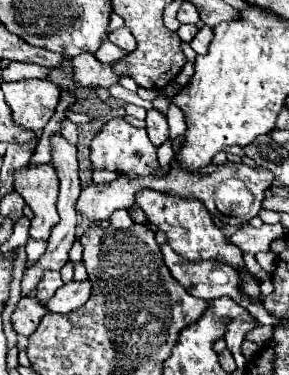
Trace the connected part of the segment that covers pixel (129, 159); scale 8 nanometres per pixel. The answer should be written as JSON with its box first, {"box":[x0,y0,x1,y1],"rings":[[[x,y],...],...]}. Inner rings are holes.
{"box":[90,118,160,176],"rings":[[[112,118],[104,128],[102,132],[92,140],[92,146],[90,146],[90,158],[92,158],[92,164],[94,164],[94,170],[114,170],[118,174],[140,174],[140,176],[146,176],[146,174],[152,174],[154,170],[160,168],[158,160],[156,160],[156,146],[152,146],[152,142],[148,140],[148,134],[146,130],[140,130],[140,128],[134,128],[132,124],[128,124],[124,118]]]}

